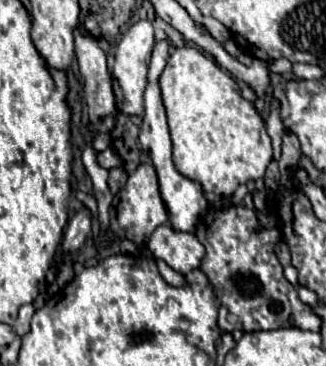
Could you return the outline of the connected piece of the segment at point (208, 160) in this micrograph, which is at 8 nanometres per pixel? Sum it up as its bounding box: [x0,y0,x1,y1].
[159,46,273,196]

